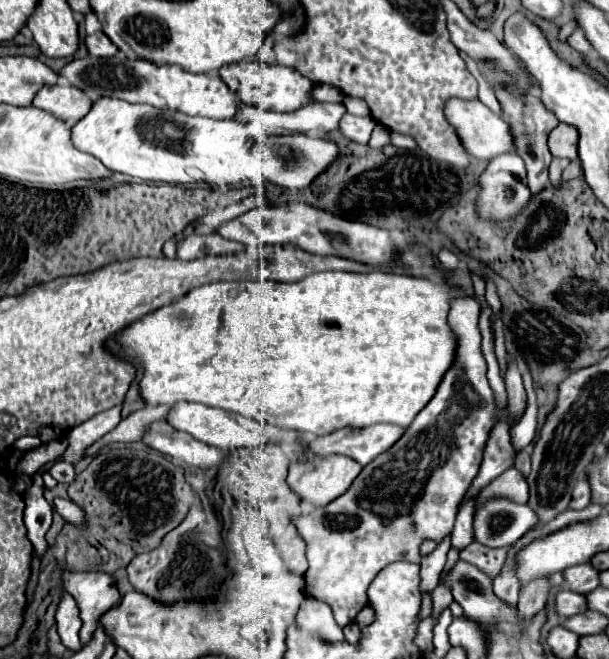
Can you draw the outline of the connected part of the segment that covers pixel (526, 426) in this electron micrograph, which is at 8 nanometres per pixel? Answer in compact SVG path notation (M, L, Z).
M528 368L523 373L523 383L527 393L527 408L520 422L510 428L511 444L515 451L532 444L537 436L538 403L534 383Z

